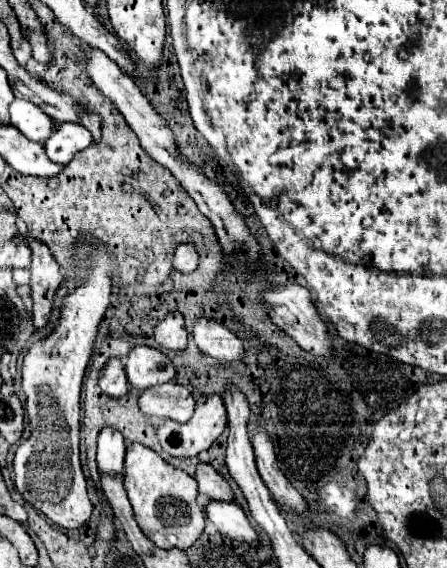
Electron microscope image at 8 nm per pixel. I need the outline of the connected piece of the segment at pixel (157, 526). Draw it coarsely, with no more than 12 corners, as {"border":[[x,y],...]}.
{"border":[[129,445],[125,489],[141,531],[189,549],[205,527],[197,481]]}

